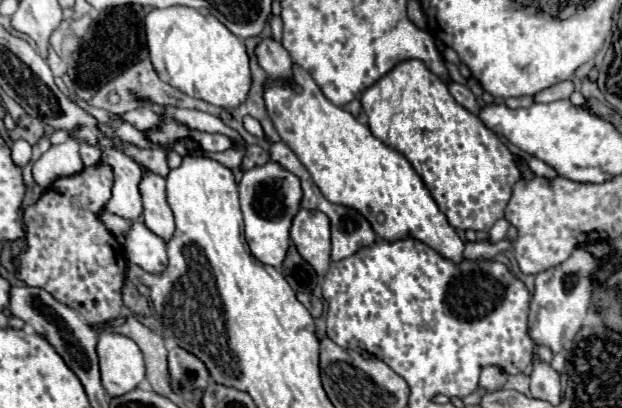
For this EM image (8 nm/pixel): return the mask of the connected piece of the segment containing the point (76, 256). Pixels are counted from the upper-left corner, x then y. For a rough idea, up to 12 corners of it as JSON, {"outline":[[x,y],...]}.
{"outline":[[112,172],[54,180],[22,214],[16,278],[90,324],[128,258],[98,220]]}

